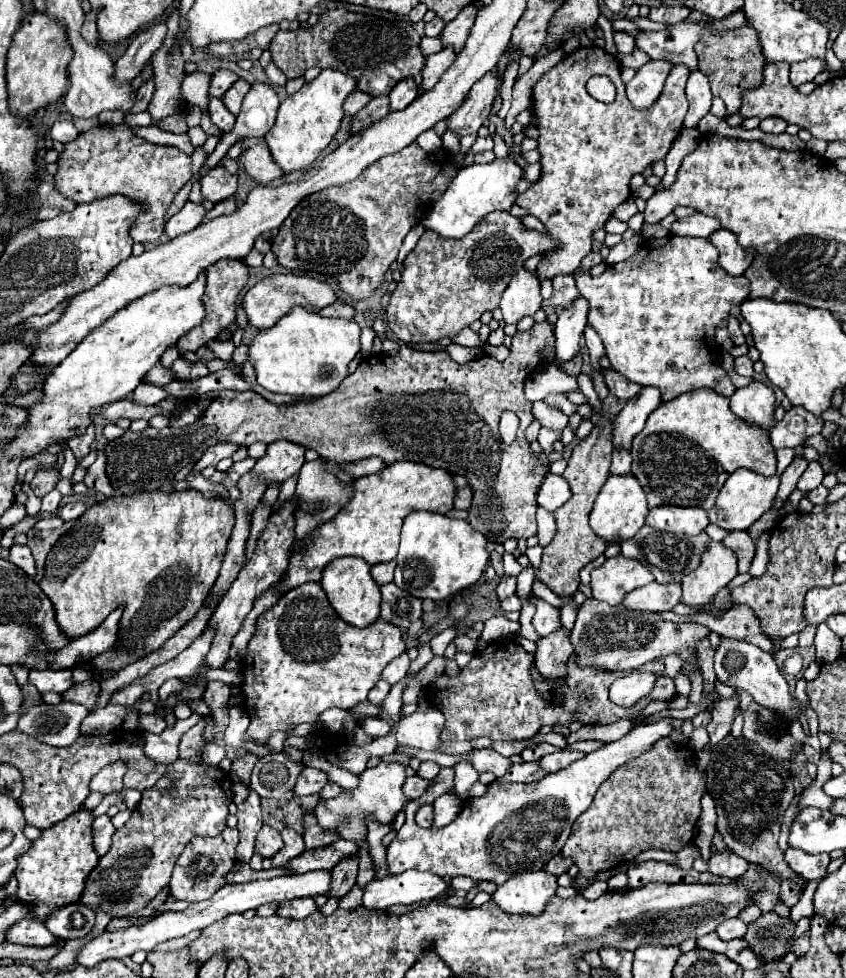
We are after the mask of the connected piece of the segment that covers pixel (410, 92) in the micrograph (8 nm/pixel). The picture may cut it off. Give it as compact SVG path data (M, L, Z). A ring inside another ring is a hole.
M405 78L389 92L389 106L391 106L391 110L403 110L417 96L419 96L419 88L417 88L415 80L413 78Z

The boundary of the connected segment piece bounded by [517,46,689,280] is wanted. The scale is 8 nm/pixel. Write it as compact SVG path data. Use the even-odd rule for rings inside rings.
M597 46L579 48L573 54L567 54L557 66L541 76L541 80L533 88L533 114L539 120L539 152L541 152L541 166L543 174L537 184L533 184L527 192L519 194L517 204L527 208L533 216L537 216L551 238L561 242L555 252L547 252L537 266L539 278L555 278L557 274L573 274L581 260L591 252L591 232L605 226L607 218L629 198L629 180L643 172L653 162L665 160L667 152L671 150L673 140L683 130L683 118L687 112L687 98L685 98L685 84L689 72L683 66L673 66L665 90L661 92L659 100L649 110L635 110L625 96L625 84L621 79L621 64L619 60ZM605 74L613 80L617 88L617 98L613 104L603 104L591 98L585 90L585 82L595 76Z

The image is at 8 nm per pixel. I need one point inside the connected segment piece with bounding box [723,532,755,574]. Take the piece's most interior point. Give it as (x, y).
(740, 542)

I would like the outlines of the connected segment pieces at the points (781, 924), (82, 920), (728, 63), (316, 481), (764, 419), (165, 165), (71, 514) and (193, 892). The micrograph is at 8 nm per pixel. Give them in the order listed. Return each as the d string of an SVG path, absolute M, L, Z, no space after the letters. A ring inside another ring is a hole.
M775 912L763 914L757 922L749 924L747 934L743 936L755 954L763 956L767 962L783 958L791 946L795 926L791 918L779 918Z
M69 904L69 906L55 910L45 920L45 926L47 930L51 930L51 934L63 940L85 938L95 926L95 912L79 904Z
M753 28L731 30L731 34L707 34L703 42L695 44L699 56L699 70L709 78L713 96L719 96L727 104L727 114L737 114L741 108L741 96L745 90L759 88L763 82L765 58Z
M323 460L305 462L301 472L299 472L299 484L297 484L297 494L299 494L299 506L297 508L299 510L295 510L295 518L297 518L295 540L297 542L301 542L311 530L315 530L315 526L331 520L353 494L353 482L349 482L349 484L337 482L337 478L333 474L329 474L323 464L325 464Z
M751 382L749 386L737 388L731 396L731 410L735 416L755 422L761 428L769 430L775 424L775 394L773 388L763 382Z
M97 126L79 134L73 142L65 144L65 152L59 156L59 172L55 174L55 186L73 202L93 202L97 198L123 194L127 198L145 204L145 212L131 226L131 238L135 242L157 242L163 234L163 216L175 194L191 178L191 158L175 146L149 144L137 138L129 126Z
M71 502L71 504L67 504L67 506L63 506L63 508L59 510L59 516L61 516L65 522L69 522L69 520L77 520L79 516L83 516L85 510L87 510L87 506L83 506L83 502L79 502L79 504Z
M225 828L215 838L193 838L175 864L173 878L169 882L171 896L175 900L187 900L187 902L201 902L201 900L211 898L219 888L223 888L223 884L227 884L225 876L235 864L237 842L239 842L237 828Z

